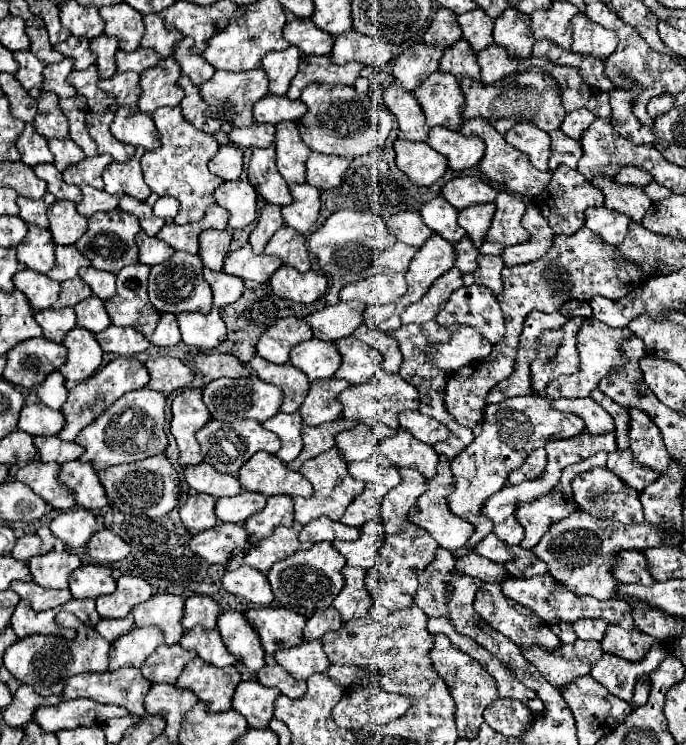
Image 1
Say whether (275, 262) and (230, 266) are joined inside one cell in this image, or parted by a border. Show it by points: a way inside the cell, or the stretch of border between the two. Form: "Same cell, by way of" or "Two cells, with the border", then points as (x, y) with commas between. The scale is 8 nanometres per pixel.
Same cell, by way of (248, 269)

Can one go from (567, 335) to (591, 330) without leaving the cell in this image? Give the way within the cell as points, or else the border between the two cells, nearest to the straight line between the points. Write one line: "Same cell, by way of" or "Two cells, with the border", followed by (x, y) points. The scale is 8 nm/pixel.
Two cells, with the border (545, 393), (546, 386), (551, 381), (579, 372), (580, 361), (577, 351), (577, 337), (579, 329), (586, 319)

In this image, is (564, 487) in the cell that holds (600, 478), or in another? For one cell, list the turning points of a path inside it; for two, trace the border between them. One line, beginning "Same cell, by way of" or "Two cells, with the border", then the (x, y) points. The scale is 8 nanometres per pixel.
Two cells, with the border (578, 510), (571, 487), (573, 479), (577, 475), (586, 473), (591, 469), (606, 467)

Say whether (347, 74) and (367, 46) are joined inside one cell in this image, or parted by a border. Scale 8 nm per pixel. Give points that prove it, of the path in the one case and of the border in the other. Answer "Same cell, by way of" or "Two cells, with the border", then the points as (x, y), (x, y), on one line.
Two cells, with the border (330, 54), (331, 59), (335, 62), (335, 65), (346, 65), (347, 63), (358, 61), (359, 63), (362, 63), (364, 66)

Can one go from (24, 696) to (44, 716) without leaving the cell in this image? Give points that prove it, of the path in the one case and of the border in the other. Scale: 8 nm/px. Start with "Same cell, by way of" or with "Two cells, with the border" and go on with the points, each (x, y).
Two cells, with the border (33, 722), (35, 711), (39, 707), (55, 706), (61, 703), (62, 700)

